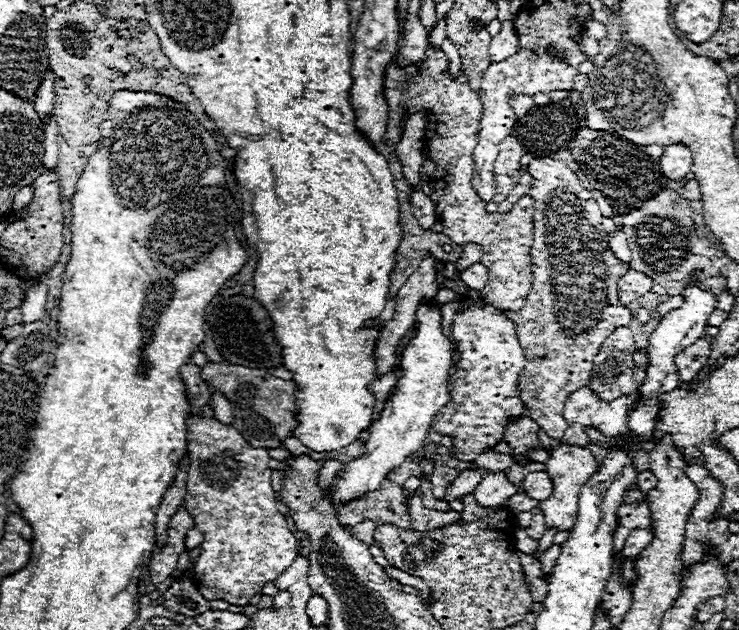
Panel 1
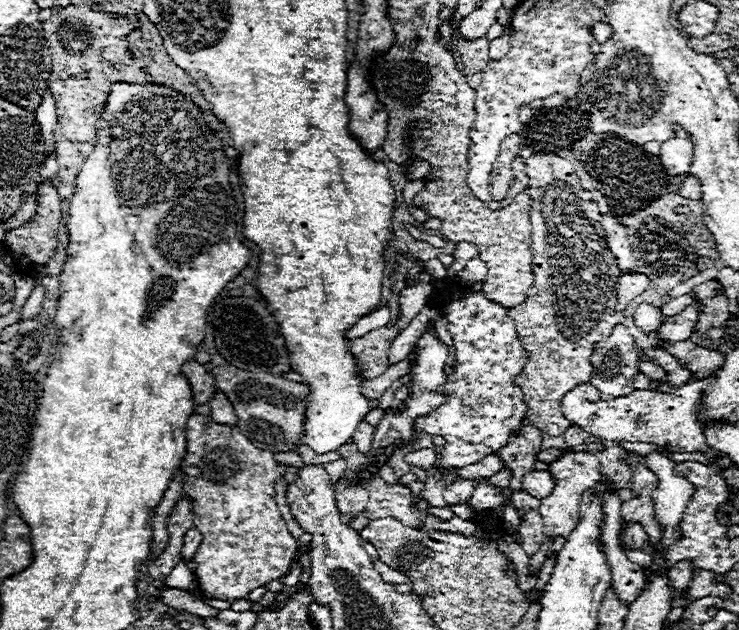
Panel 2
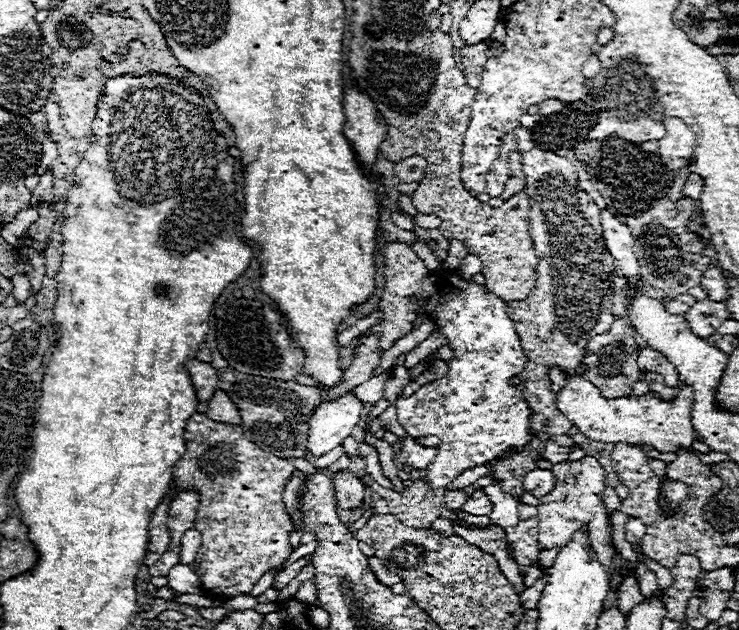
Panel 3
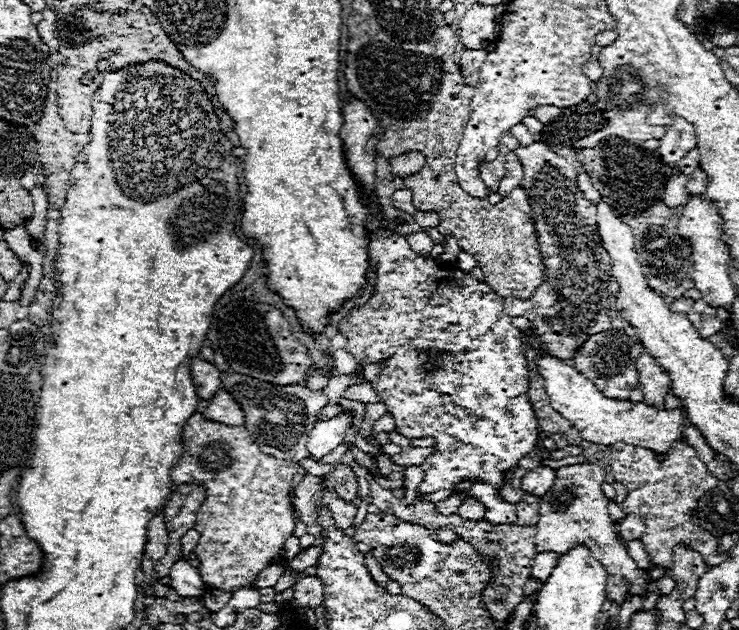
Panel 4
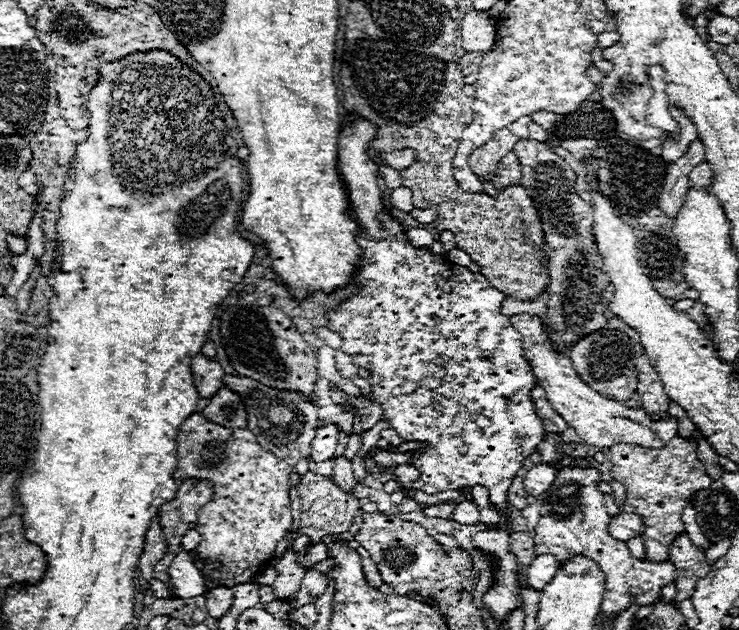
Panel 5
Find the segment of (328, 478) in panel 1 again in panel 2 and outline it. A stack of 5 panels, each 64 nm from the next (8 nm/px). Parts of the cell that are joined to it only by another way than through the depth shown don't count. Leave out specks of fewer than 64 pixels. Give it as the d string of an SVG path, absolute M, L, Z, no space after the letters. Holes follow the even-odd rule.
M340 458L340 460L336 460L336 462L324 464L324 468L326 468L326 472L330 474L332 482L336 482L336 480L338 480L338 478L342 478L342 476L344 476L344 472L346 472L346 460L344 460L344 458Z

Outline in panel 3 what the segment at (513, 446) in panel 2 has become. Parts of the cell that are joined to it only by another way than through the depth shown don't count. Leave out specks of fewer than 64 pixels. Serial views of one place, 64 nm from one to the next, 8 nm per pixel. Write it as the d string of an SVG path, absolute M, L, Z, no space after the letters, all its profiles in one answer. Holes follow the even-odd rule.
M534 436L532 444L528 448L524 448L524 452L516 452L510 458L498 460L494 464L494 476L498 476L500 486L506 494L510 494L514 498L520 498L524 494L522 478L532 468L538 468L536 462L540 458L540 450L542 450L542 442Z

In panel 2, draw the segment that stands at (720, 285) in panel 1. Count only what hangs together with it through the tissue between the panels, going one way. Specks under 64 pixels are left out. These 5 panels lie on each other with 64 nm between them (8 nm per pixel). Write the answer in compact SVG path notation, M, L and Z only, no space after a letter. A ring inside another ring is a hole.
M710 280L710 282L704 282L704 284L700 284L700 286L696 286L694 290L692 290L692 294L696 296L696 298L700 298L700 300L704 300L704 298L710 298L710 296L714 296L714 290L716 288L722 288L716 280Z

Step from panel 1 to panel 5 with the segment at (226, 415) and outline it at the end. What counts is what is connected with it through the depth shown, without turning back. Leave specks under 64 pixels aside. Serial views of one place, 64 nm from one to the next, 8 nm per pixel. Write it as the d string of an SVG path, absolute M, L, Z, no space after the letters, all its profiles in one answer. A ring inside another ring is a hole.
M222 386L212 398L210 404L200 412L214 424L224 428L246 428L246 408L240 396L228 386Z

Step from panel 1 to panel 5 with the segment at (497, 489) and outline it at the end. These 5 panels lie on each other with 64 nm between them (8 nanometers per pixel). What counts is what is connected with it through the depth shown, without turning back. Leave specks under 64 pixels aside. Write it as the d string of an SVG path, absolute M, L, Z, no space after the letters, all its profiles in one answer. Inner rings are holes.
M460 502L456 504L450 520L458 524L478 524L480 522L480 508L472 502Z

